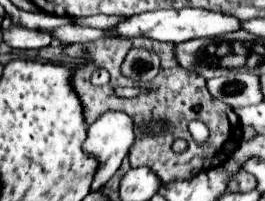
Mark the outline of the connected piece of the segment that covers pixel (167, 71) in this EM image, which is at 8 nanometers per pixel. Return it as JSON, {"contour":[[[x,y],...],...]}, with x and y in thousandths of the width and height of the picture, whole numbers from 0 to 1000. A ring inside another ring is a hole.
{"contour":[[[370,194],[370,204],[294,214],[294,224],[287,214],[249,224],[242,274],[257,274],[257,284],[309,274],[309,244],[325,244],[340,264],[340,284],[370,284],[370,323],[355,303],[340,303],[325,323],[294,323],[272,373],[272,433],[294,473],[294,493],[309,502],[325,622],[347,622],[400,552],[468,552],[475,572],[491,572],[506,602],[506,632],[513,632],[513,701],[483,751],[483,801],[498,831],[558,831],[604,881],[611,910],[634,910],[657,891],[702,891],[755,851],[823,831],[830,811],[845,811],[860,791],[860,761],[898,731],[913,652],[906,652],[891,562],[875,552],[875,532],[808,493],[785,463],[777,393],[687,343],[664,313],[657,264],[649,264],[649,214],[596,214],[596,204],[566,204],[566,194]],[[498,234],[581,244],[611,294],[604,363],[596,363],[589,403],[566,423],[566,463],[536,463],[498,493],[453,493],[430,473],[423,443],[438,423],[468,423],[468,383],[453,373],[453,323]],[[362,333],[400,333],[415,353],[415,413],[400,433],[355,433],[340,413],[340,383]],[[725,592],[747,592],[770,622],[785,622],[792,682],[777,711],[740,711],[725,692],[725,672],[709,652],[709,612]],[[657,682],[694,692],[709,711],[709,741],[694,761],[649,751]]]}

